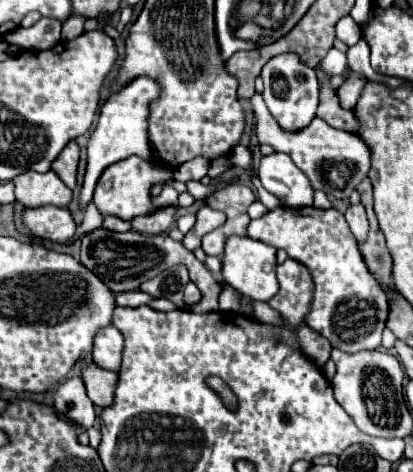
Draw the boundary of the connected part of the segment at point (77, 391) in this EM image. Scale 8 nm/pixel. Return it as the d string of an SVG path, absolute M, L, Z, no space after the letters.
M80 377L66 379L54 389L54 409L66 415L76 425L80 425L82 429L90 429L96 419L94 405L86 395Z

